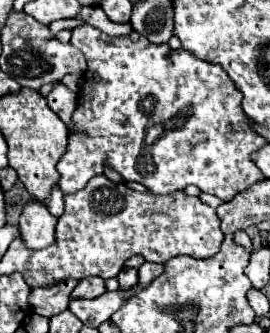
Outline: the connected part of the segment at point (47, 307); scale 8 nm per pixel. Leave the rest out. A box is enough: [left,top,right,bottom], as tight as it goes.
[30,279,78,317]

